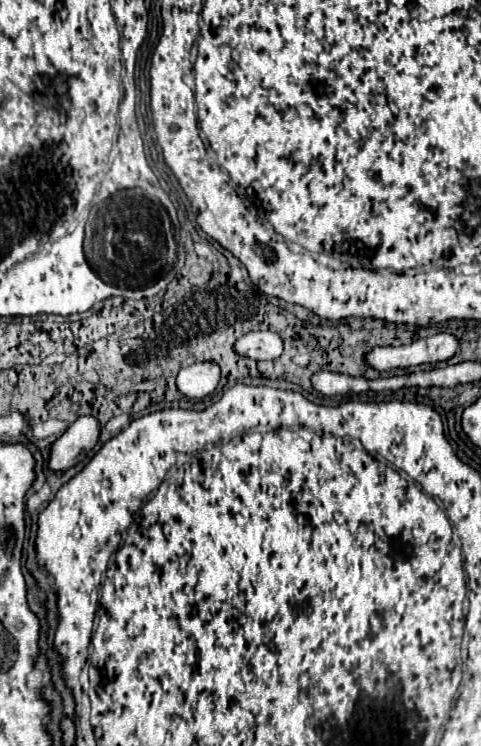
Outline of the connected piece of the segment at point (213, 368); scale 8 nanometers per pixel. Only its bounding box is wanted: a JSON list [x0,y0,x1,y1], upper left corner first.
[177,362,219,398]

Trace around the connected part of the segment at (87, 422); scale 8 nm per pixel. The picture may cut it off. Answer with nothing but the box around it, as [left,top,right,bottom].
[49,416,101,472]

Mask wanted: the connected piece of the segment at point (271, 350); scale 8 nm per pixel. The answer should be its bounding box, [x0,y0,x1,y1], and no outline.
[235,332,283,360]

